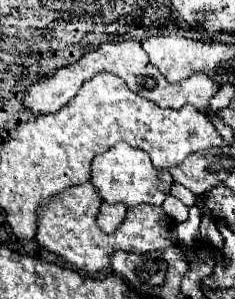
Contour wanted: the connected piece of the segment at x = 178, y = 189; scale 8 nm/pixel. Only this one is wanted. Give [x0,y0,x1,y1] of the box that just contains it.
[170,184,196,206]

